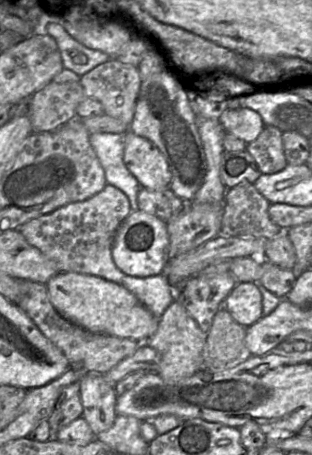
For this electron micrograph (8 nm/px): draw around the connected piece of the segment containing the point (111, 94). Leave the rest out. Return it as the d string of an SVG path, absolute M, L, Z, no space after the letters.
M110 58L81 76L80 82L85 97L99 101L104 114L130 125L141 85L137 67Z

